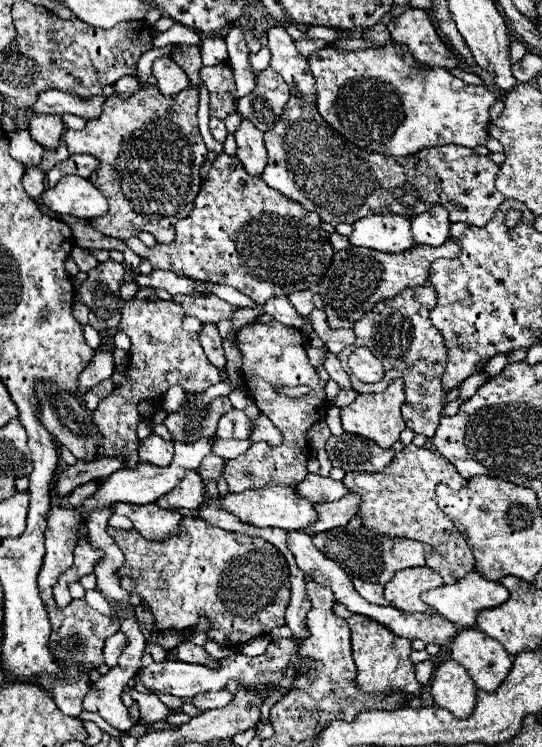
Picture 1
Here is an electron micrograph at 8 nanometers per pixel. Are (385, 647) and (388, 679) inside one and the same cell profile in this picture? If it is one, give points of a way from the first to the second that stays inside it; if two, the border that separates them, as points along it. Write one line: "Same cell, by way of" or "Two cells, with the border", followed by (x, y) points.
Same cell, by way of (390, 660)

